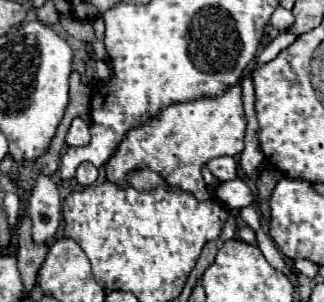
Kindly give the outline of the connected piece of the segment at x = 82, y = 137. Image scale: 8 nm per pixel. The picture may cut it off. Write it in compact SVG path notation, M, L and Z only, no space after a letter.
M76 117L66 133L66 147L82 147L90 143L90 129L88 123L82 121L80 117Z

